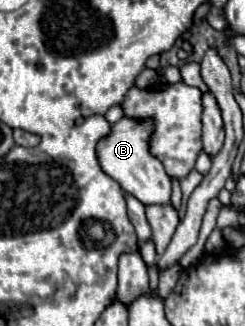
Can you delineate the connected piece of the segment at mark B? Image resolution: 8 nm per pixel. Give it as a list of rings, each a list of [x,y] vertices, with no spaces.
[[[121,119],[113,125],[111,133],[97,145],[97,155],[101,169],[115,179],[121,189],[133,197],[137,197],[143,205],[169,205],[171,201],[171,179],[163,169],[163,163],[149,153],[149,137],[153,131],[151,119],[135,121],[135,119]]]

